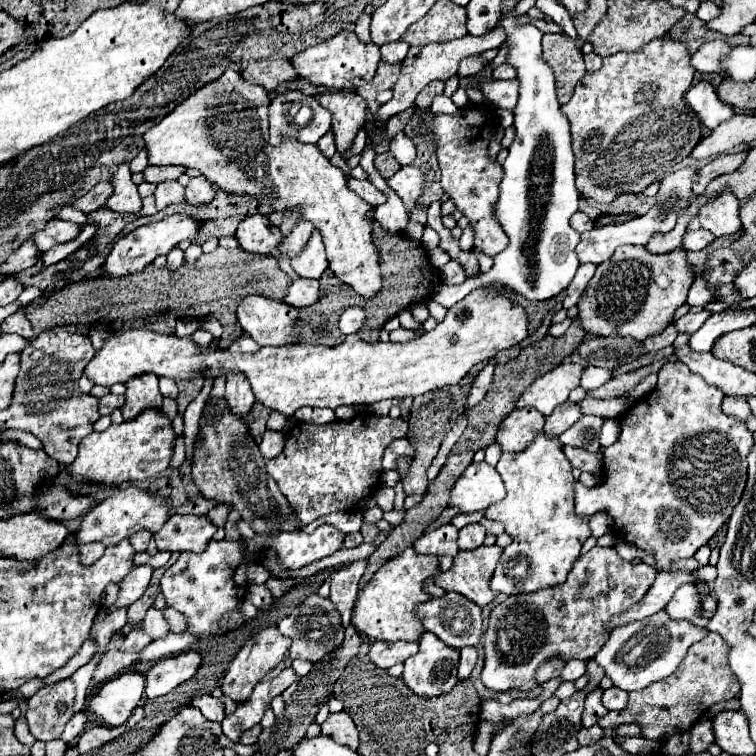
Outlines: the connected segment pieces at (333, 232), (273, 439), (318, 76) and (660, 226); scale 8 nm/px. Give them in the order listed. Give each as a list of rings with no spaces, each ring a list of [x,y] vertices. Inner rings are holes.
[[[226,70],[218,80],[212,80],[182,100],[176,110],[168,112],[156,126],[144,132],[144,144],[150,164],[176,164],[184,168],[196,168],[226,192],[250,194],[270,204],[274,210],[292,210],[302,208],[302,218],[308,218],[322,234],[326,244],[326,254],[330,270],[346,284],[350,284],[358,294],[370,298],[380,292],[380,270],[378,254],[372,244],[372,220],[366,218],[366,212],[372,210],[368,202],[346,188],[344,172],[330,164],[330,160],[320,154],[314,144],[300,144],[296,140],[284,140],[280,148],[274,148],[268,142],[268,102],[270,96],[262,86],[246,82],[236,70]]]
[[[266,430],[260,442],[260,452],[264,458],[274,458],[282,452],[284,448],[284,440],[286,436],[282,432],[274,432],[274,430]]]
[[[340,32],[330,40],[306,48],[290,60],[298,78],[324,88],[358,88],[374,78],[376,66],[380,62],[380,48],[376,44],[362,44],[354,32]]]
[[[686,166],[686,168],[682,168],[682,170],[678,170],[678,172],[670,174],[670,176],[666,176],[662,180],[660,192],[658,192],[658,204],[648,214],[632,218],[632,220],[628,220],[624,224],[596,226],[596,228],[584,232],[582,238],[580,238],[580,242],[578,242],[578,246],[576,246],[576,254],[578,254],[580,264],[586,264],[586,262],[600,264],[600,262],[608,260],[618,246],[624,246],[624,244],[640,244],[640,246],[644,246],[654,232],[668,232],[668,230],[672,230],[674,224],[676,224],[678,212],[684,206],[688,206],[688,202],[692,200],[692,188],[690,186],[692,186],[694,180],[696,180],[696,170],[692,170],[692,168]]]

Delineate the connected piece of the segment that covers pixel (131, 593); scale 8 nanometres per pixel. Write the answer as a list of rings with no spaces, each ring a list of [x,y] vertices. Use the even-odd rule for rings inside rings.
[[[148,564],[136,566],[136,568],[118,584],[118,586],[120,586],[120,594],[118,594],[118,598],[116,598],[116,604],[114,604],[112,608],[108,608],[108,610],[102,610],[102,612],[98,614],[98,618],[104,618],[104,616],[106,616],[110,610],[114,610],[114,608],[130,606],[132,602],[136,602],[136,600],[144,594],[144,590],[148,588],[152,573],[153,568],[152,566],[148,566]]]

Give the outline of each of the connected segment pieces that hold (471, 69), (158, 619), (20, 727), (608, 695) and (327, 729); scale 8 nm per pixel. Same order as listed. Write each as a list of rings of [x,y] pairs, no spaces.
[[[488,50],[488,52],[482,52],[480,56],[468,56],[468,58],[460,60],[458,76],[462,78],[462,76],[474,76],[474,74],[478,74],[484,68],[484,64],[488,64],[488,62],[494,60],[494,56],[496,56],[496,50]]]
[[[154,606],[148,608],[148,612],[146,612],[144,620],[142,620],[142,632],[148,634],[152,640],[154,640],[154,638],[160,638],[160,636],[164,636],[164,634],[170,632],[168,622],[164,620],[162,612],[156,610]]]
[[[20,716],[20,718],[16,720],[16,726],[14,726],[14,728],[16,728],[14,734],[16,734],[16,738],[18,738],[22,744],[32,746],[32,744],[36,742],[36,738],[30,734],[30,730],[28,730],[28,726],[26,726],[26,718],[24,718],[24,716]]]
[[[612,686],[612,688],[604,690],[602,702],[604,702],[606,710],[622,710],[626,706],[626,702],[628,702],[628,692]]]
[[[344,712],[328,714],[326,722],[322,724],[320,734],[322,736],[330,736],[334,742],[344,744],[350,750],[358,748],[358,730],[356,730],[352,718],[348,714],[344,714]]]

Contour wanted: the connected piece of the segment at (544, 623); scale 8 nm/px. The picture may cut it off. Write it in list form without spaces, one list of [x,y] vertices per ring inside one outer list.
[[[594,546],[590,552],[582,554],[574,568],[570,570],[568,578],[560,586],[544,588],[532,594],[518,594],[510,596],[504,602],[500,602],[488,618],[488,628],[484,632],[484,668],[482,668],[482,684],[494,692],[508,692],[514,688],[520,690],[532,690],[536,686],[534,672],[538,670],[540,662],[544,658],[550,658],[552,654],[560,654],[560,658],[580,658],[588,660],[594,658],[600,646],[600,634],[604,634],[604,622],[612,614],[628,610],[634,602],[638,602],[646,592],[648,586],[652,586],[656,576],[656,570],[644,562],[624,562],[614,548],[600,548]]]

